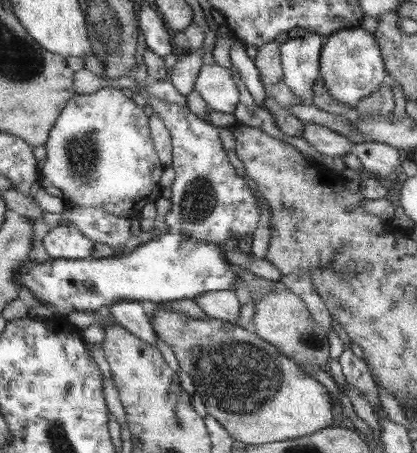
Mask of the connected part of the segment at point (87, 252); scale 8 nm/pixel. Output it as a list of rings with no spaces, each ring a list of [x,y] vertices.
[[[69,223],[51,227],[43,237],[44,245],[51,259],[91,259],[94,255],[93,241]]]

